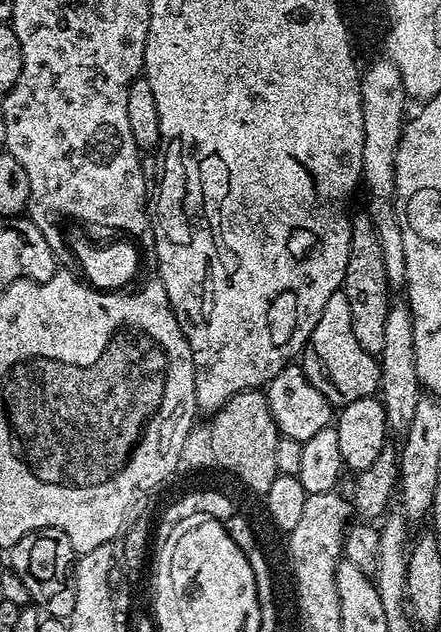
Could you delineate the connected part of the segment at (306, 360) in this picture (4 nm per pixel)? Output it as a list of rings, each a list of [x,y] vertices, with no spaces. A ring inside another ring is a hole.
[[[339,291],[329,297],[328,304],[300,354],[300,364],[312,387],[316,387],[316,391],[320,391],[320,395],[324,395],[332,407],[356,403],[356,399],[373,397],[379,392],[382,367],[375,354],[360,347],[352,331],[352,307],[348,307],[346,293]]]

